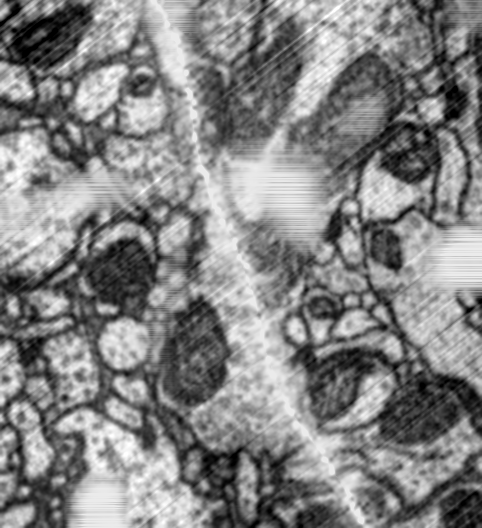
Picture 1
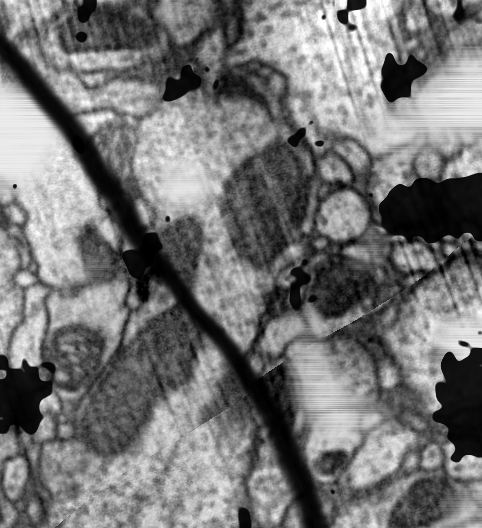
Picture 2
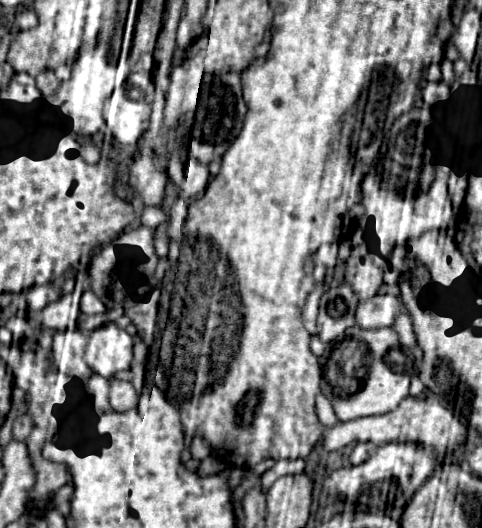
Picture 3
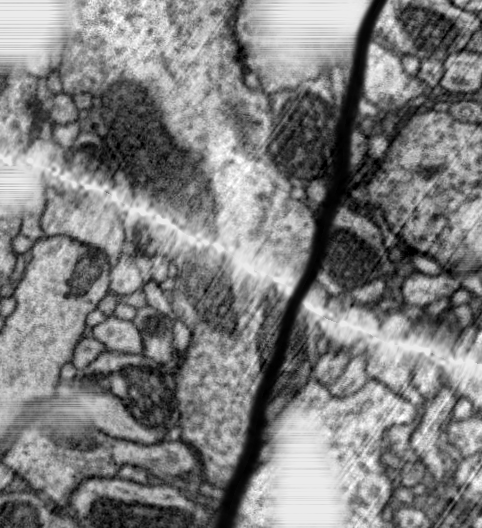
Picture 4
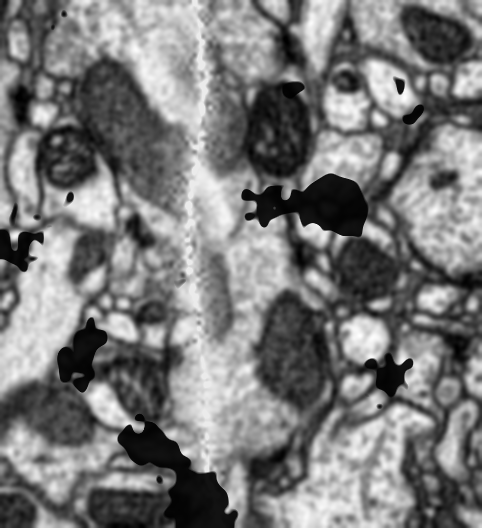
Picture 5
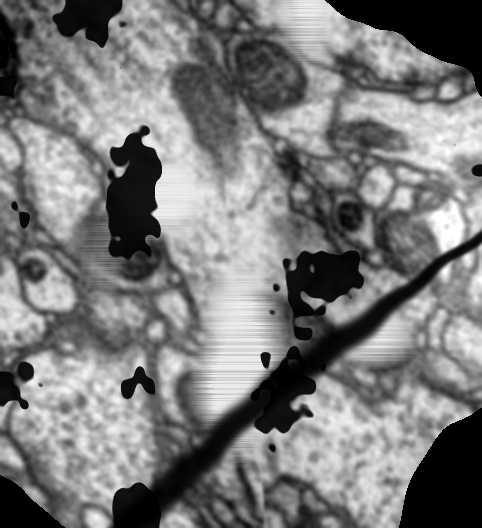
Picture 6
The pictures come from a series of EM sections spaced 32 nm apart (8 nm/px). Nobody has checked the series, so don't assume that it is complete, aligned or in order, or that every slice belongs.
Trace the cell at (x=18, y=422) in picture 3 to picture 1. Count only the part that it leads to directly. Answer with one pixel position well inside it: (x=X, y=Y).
(x=38, y=390)

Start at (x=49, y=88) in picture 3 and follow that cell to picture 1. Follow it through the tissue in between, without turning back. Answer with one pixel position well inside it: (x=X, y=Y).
(x=47, y=90)

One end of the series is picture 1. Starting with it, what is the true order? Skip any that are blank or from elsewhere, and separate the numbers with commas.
1, 5, 2, 4, 6, 3

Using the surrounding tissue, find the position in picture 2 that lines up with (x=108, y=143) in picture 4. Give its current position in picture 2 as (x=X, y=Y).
(x=91, y=389)

